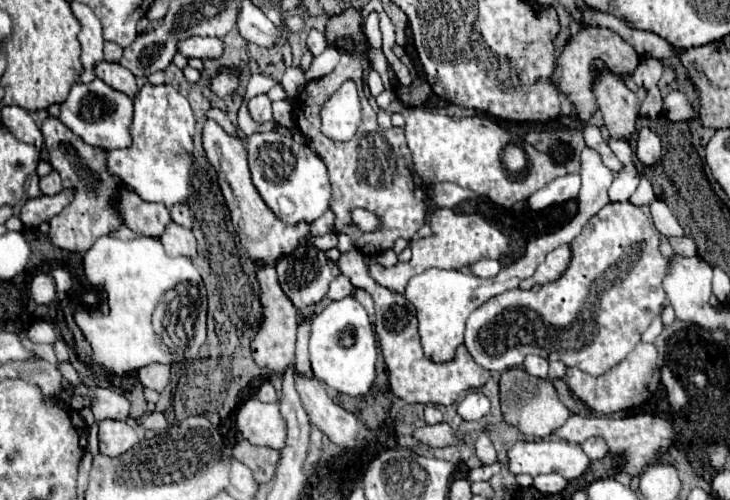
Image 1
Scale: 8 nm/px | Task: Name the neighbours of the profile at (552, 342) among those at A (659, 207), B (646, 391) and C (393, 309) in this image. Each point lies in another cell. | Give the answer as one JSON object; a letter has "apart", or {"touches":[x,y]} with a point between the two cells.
{"A":{"touches":[653,223]},"B":{"touches":[608,369]},"C":{"touches":[474,359]}}

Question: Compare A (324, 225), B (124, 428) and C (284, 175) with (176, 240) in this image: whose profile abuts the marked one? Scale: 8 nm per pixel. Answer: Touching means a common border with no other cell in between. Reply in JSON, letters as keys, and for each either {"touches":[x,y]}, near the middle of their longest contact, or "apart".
{"A":"apart","B":"apart","C":"apart"}

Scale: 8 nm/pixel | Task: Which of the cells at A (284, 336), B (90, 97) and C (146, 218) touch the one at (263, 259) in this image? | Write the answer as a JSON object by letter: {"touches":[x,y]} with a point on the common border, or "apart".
{"A":{"touches":[266,266]},"B":"apart","C":"apart"}

